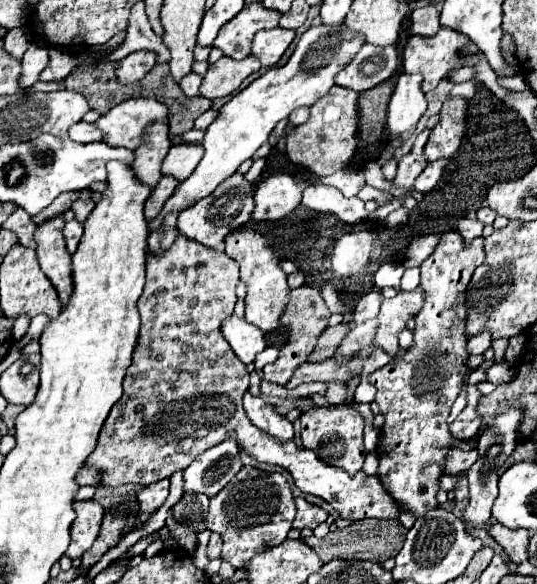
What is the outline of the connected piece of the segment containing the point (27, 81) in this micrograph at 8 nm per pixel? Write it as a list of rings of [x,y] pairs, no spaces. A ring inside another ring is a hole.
[[[31,45],[23,55],[23,71],[21,71],[21,87],[31,87],[35,81],[39,81],[39,73],[47,65],[47,47],[43,45]]]

